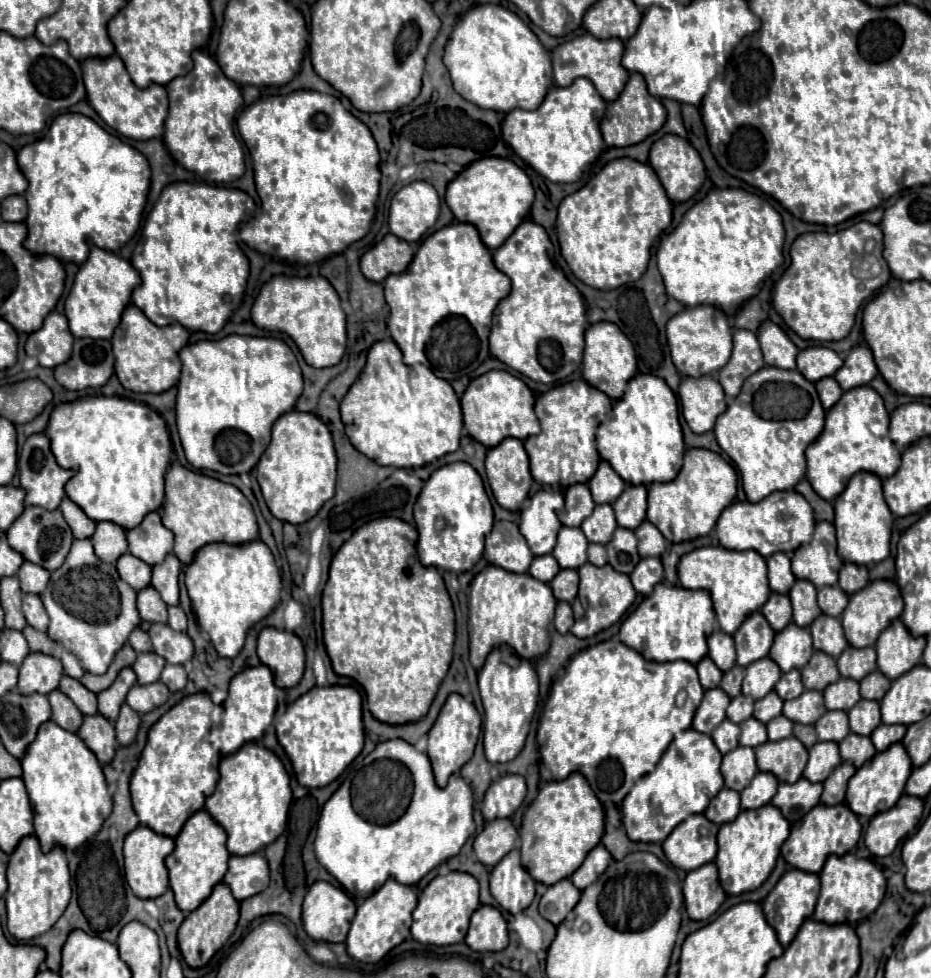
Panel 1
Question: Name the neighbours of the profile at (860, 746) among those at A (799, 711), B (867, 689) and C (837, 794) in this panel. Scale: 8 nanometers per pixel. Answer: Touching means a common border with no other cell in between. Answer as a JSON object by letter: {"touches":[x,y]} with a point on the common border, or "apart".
{"A":"apart","B":"apart","C":{"touches":[850,763]}}

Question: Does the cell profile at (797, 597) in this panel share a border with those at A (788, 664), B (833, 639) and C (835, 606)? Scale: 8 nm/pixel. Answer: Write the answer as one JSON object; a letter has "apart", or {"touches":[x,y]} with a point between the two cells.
{"A":{"touches":[800,625]},"B":{"touches":[814,620]},"C":{"touches":[817,601]}}

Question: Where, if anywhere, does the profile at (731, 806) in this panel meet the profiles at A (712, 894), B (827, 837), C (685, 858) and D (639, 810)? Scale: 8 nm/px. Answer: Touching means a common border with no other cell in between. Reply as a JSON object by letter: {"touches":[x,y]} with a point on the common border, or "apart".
{"A":"apart","B":"apart","C":{"touches":[710,820]},"D":{"touches":[712,799]}}

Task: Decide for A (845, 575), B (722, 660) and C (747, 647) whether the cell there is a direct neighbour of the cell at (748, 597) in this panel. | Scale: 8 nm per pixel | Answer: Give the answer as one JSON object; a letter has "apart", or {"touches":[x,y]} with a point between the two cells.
{"A":"apart","B":{"touches":[724,632]},"C":{"touches":[744,620]}}

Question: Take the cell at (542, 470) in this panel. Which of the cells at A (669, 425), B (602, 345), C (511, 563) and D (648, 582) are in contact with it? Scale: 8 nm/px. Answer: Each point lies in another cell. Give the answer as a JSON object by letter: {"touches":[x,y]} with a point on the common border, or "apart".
{"A":{"touches":[595,442]},"B":{"touches":[592,386]},"C":"apart","D":"apart"}

